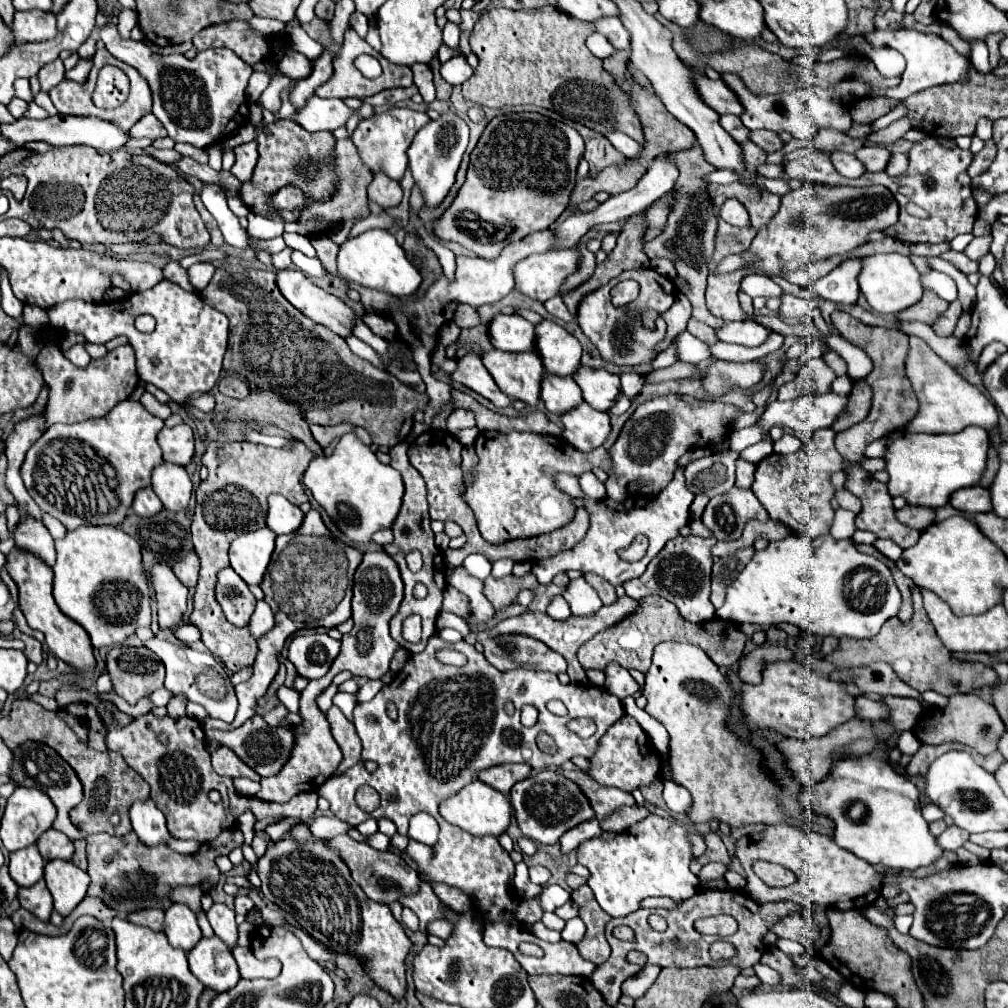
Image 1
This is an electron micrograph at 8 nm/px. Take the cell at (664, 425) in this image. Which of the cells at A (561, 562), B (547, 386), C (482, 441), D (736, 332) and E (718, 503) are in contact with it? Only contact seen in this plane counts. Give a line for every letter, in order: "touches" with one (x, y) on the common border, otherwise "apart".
A: touches (662, 489)
B: apart
C: touches (609, 460)
D: apart
E: apart

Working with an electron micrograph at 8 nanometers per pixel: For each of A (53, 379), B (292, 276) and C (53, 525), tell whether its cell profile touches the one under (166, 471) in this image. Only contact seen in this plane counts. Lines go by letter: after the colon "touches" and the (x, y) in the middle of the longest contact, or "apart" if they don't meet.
A: apart
B: apart
C: apart

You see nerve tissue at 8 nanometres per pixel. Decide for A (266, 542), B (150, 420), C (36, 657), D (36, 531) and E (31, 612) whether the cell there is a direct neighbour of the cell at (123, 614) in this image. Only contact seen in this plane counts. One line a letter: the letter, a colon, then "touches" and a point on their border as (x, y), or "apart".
A: apart
B: touches (92, 525)
C: apart
D: touches (55, 552)
E: touches (60, 608)

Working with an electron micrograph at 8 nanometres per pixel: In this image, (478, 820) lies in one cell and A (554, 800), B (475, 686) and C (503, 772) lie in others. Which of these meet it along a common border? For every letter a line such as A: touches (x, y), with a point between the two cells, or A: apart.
A: touches (509, 802)
B: touches (451, 794)
C: touches (492, 787)

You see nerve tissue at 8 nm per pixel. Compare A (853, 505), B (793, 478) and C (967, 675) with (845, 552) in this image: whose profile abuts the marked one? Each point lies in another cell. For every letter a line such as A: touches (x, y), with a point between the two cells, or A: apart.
A: apart
B: touches (810, 537)
C: touches (871, 636)

